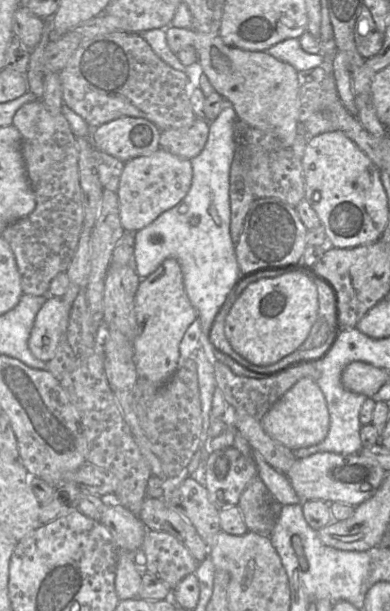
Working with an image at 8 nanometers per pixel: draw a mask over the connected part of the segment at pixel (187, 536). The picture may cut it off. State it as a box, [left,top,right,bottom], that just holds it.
[139,497,208,562]

